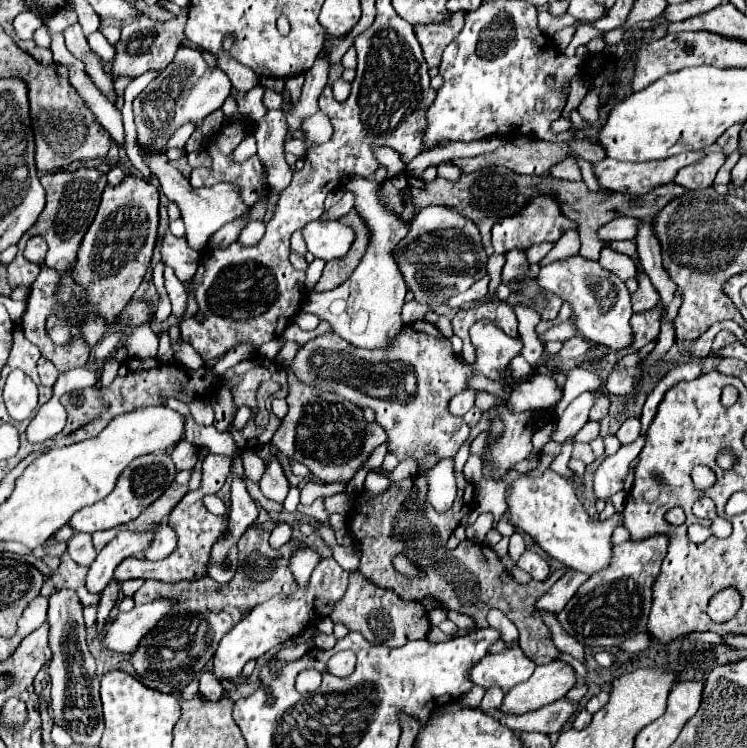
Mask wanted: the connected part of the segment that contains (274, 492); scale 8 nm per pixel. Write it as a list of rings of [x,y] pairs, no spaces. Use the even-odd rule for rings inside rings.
[[[268,453],[268,455],[264,455],[264,459],[268,459],[268,463],[266,463],[266,471],[258,483],[260,491],[264,493],[264,497],[282,503],[288,495],[288,489],[290,489],[288,479],[284,475],[284,469],[282,469],[280,461],[276,459],[276,455]]]

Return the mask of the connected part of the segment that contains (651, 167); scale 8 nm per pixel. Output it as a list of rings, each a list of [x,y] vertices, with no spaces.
[[[690,151],[672,159],[648,163],[622,163],[616,159],[604,159],[594,165],[594,173],[600,185],[606,189],[628,195],[646,195],[648,191],[654,191],[664,183],[672,183],[682,167],[692,165],[704,157],[704,151]]]

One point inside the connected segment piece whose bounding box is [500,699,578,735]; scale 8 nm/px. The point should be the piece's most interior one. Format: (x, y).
(549, 719)

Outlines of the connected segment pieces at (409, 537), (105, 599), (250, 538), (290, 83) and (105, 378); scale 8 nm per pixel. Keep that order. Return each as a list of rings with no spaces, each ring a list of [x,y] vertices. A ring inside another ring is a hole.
[[[456,479],[458,497],[448,513],[436,513],[426,503],[426,483],[424,481],[400,481],[392,485],[388,491],[378,495],[376,499],[364,503],[354,501],[354,515],[366,515],[366,523],[350,523],[350,531],[354,541],[362,551],[360,571],[372,583],[392,589],[404,601],[422,599],[426,595],[434,595],[446,609],[466,613],[476,621],[476,627],[486,627],[486,613],[492,607],[502,609],[510,621],[520,631],[520,647],[524,653],[540,665],[546,665],[558,657],[558,649],[550,639],[550,631],[544,625],[542,617],[536,613],[534,605],[540,595],[544,595],[554,583],[564,575],[567,568],[557,569],[545,581],[530,583],[514,583],[510,575],[500,565],[498,555],[480,543],[462,541],[454,551],[446,551],[446,541],[452,531],[460,525],[460,519],[472,511],[474,505],[474,487],[466,479]],[[396,553],[406,553],[416,559],[426,569],[426,577],[422,579],[406,579],[392,569],[392,557]]]
[[[112,579],[108,583],[108,587],[102,591],[102,597],[100,597],[100,603],[98,603],[98,621],[96,621],[96,629],[98,631],[102,631],[102,627],[104,627],[106,619],[108,619],[108,615],[110,615],[112,607],[116,605],[118,591],[120,591],[120,587],[118,587],[118,581],[116,579]]]
[[[252,525],[236,543],[238,547],[238,567],[234,579],[224,585],[218,585],[214,579],[192,579],[192,581],[178,581],[178,583],[160,583],[156,579],[148,579],[136,593],[136,605],[150,603],[158,597],[174,597],[180,603],[170,613],[170,619],[158,623],[138,645],[136,653],[132,655],[130,663],[136,669],[136,675],[150,685],[152,689],[164,691],[164,687],[184,685],[188,683],[218,649],[220,639],[238,623],[242,621],[256,605],[268,601],[278,593],[294,593],[296,579],[290,569],[292,555],[304,547],[302,541],[290,539],[280,549],[272,549],[268,543],[270,535],[256,535],[256,525]]]
[[[298,75],[298,77],[288,77],[288,79],[286,79],[286,89],[290,91],[292,101],[298,101],[300,91],[302,91],[302,83],[304,83],[304,75]]]
[[[108,359],[106,365],[104,365],[104,373],[102,373],[102,379],[100,379],[100,385],[108,385],[112,383],[112,379],[116,377],[116,371],[118,371],[120,363],[114,361],[114,359]]]

